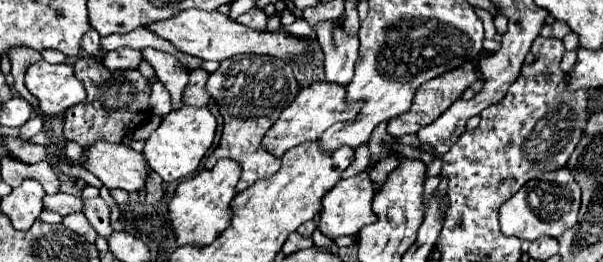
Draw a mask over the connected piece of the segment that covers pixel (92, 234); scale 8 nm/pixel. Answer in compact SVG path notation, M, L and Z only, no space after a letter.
M72 213L72 215L66 215L62 223L64 223L68 229L76 231L78 235L84 235L88 243L94 243L96 237L98 237L96 231L94 231L94 227L88 223L88 219L86 219L84 213Z

